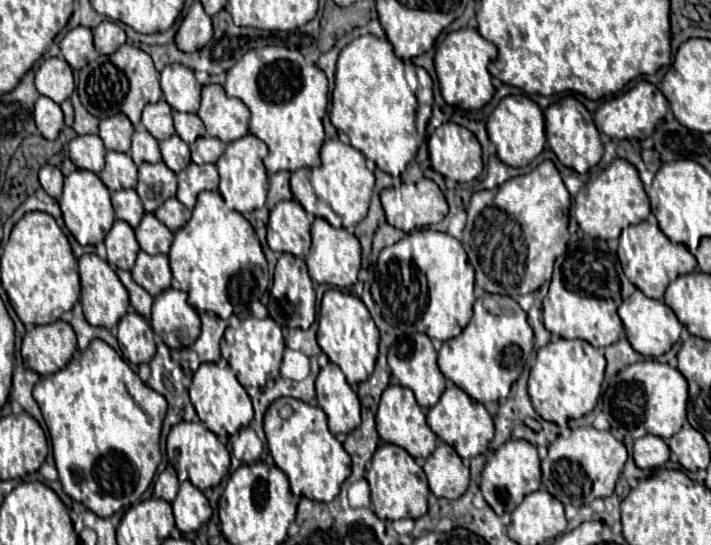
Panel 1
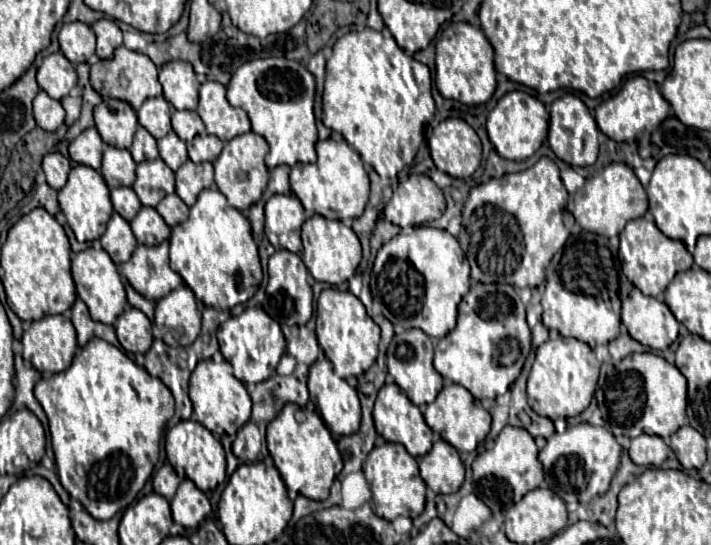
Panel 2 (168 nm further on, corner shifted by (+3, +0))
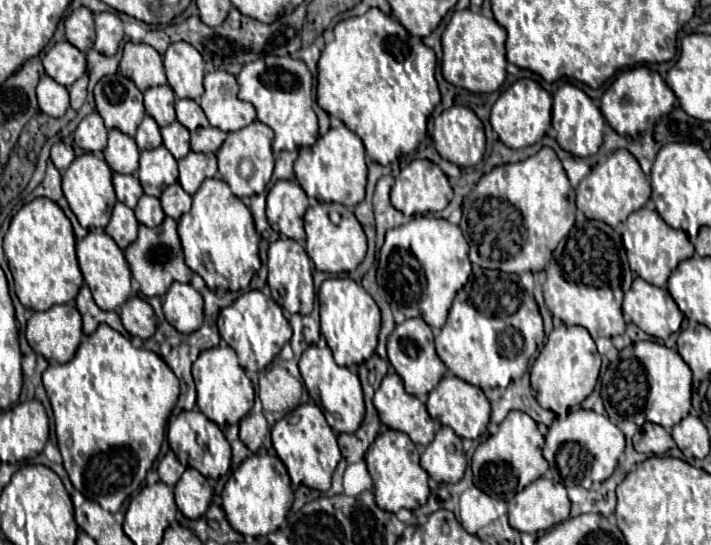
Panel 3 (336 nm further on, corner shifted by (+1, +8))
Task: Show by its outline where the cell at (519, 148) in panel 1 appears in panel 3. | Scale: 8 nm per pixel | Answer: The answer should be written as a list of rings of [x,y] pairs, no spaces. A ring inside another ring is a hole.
[[[531,78],[517,80],[493,104],[491,126],[509,148],[525,148],[539,142],[551,126],[551,94]]]

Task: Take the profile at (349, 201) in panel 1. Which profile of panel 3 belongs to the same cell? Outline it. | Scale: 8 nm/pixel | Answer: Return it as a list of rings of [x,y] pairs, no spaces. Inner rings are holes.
[[[347,126],[331,128],[313,146],[299,150],[299,158],[295,160],[295,176],[309,198],[317,198],[319,202],[339,202],[345,206],[355,206],[365,198],[365,146],[361,138]]]

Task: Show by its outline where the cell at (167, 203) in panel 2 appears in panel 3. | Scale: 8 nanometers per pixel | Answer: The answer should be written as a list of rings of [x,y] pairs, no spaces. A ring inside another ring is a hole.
[[[179,184],[167,186],[159,200],[161,200],[163,212],[175,220],[179,220],[185,212],[191,210],[191,196]]]

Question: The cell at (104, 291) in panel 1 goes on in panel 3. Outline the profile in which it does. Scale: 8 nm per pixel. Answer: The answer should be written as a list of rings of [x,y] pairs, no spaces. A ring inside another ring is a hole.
[[[89,230],[89,234],[77,244],[77,258],[97,306],[103,310],[117,310],[131,294],[131,270],[123,256],[123,250],[105,230]]]

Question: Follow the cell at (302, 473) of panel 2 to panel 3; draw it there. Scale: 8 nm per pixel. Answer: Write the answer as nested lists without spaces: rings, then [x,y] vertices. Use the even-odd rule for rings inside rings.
[[[315,404],[299,406],[299,420],[291,422],[291,414],[281,418],[279,422],[275,422],[271,436],[273,436],[273,448],[277,450],[277,456],[281,458],[281,462],[287,466],[291,482],[295,486],[305,484],[313,490],[321,490],[321,492],[329,490],[331,474],[337,462],[341,460],[341,452],[337,446],[337,438],[329,428],[329,424],[325,422],[323,410],[319,406]]]

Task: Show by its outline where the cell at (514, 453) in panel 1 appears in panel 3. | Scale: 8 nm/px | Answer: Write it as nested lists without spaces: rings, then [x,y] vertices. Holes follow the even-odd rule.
[[[509,412],[507,418],[499,424],[499,432],[493,434],[491,438],[487,438],[483,444],[479,444],[473,458],[471,458],[471,470],[473,470],[473,476],[475,476],[475,486],[481,488],[483,492],[487,492],[491,498],[509,502],[527,484],[531,484],[533,480],[541,478],[547,472],[549,465],[547,460],[543,458],[543,454],[541,454],[543,444],[545,444],[545,438],[539,432],[537,422],[529,414],[525,414],[525,412]]]

